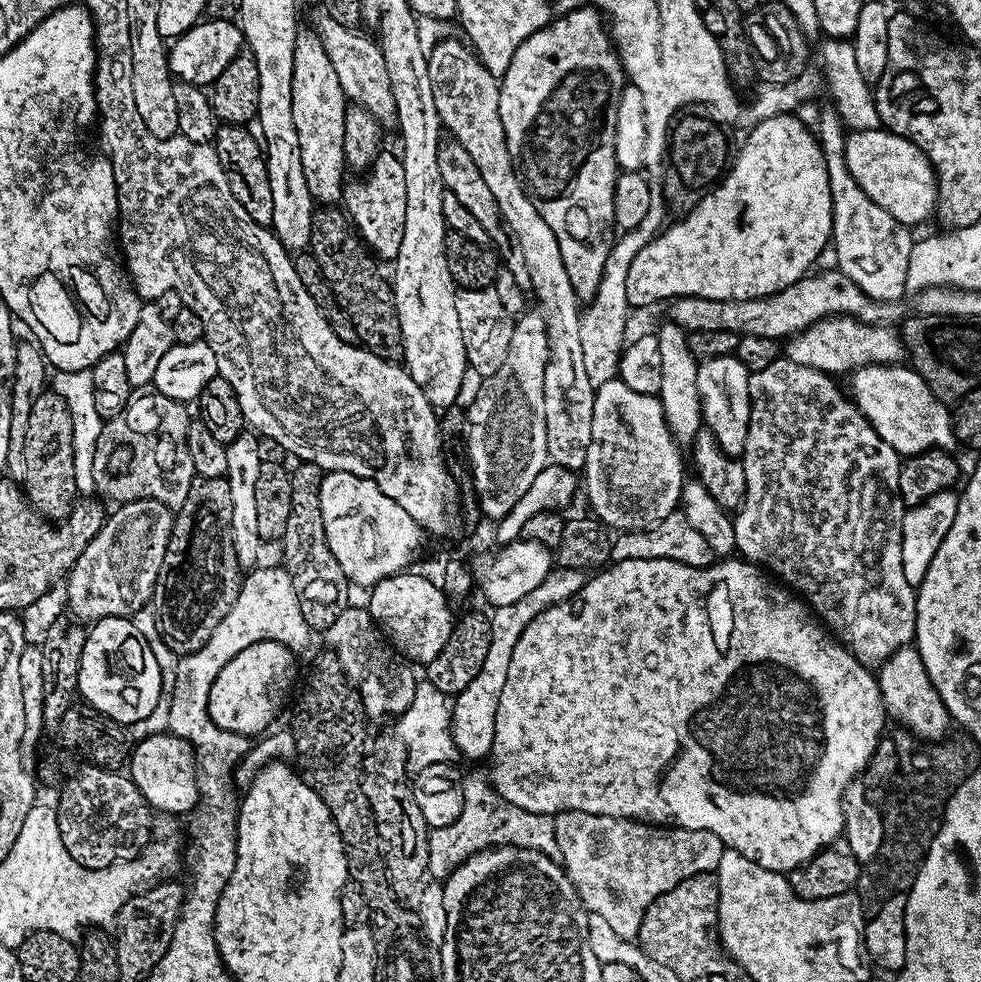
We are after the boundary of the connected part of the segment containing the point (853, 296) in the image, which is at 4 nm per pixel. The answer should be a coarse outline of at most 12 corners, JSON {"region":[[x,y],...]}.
{"region":[[839,270],[750,300],[681,296],[690,334],[790,338],[832,316],[889,319]]}

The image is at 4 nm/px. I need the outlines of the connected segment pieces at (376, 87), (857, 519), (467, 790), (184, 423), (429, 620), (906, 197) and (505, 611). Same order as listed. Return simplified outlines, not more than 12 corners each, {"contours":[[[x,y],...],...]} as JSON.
{"contours":[[[322,7],[313,22],[345,97],[396,121],[384,51]],[[749,375],[736,552],[875,669],[916,639],[902,457],[837,381]],[[487,775],[464,782],[462,814],[429,831],[428,872],[446,878],[505,844],[553,858],[556,822],[522,810]],[[155,390],[104,421],[95,491],[178,510],[188,408]],[[412,571],[372,585],[367,609],[403,659],[442,654],[453,605]],[[853,131],[854,182],[898,222],[937,215],[936,172],[914,142]],[[553,567],[526,598],[491,613],[478,678],[456,695],[452,737],[465,761],[494,742],[498,698],[522,630],[582,590],[581,569]]]}

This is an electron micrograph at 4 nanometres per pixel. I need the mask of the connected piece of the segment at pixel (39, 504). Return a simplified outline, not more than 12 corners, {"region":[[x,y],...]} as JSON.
{"region":[[58,393],[30,406],[22,481],[32,509],[63,522],[78,500],[74,426]]}

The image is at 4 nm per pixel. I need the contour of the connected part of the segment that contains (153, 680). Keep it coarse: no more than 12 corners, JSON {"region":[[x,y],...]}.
{"region":[[130,619],[88,628],[78,692],[127,726],[162,674]]}

